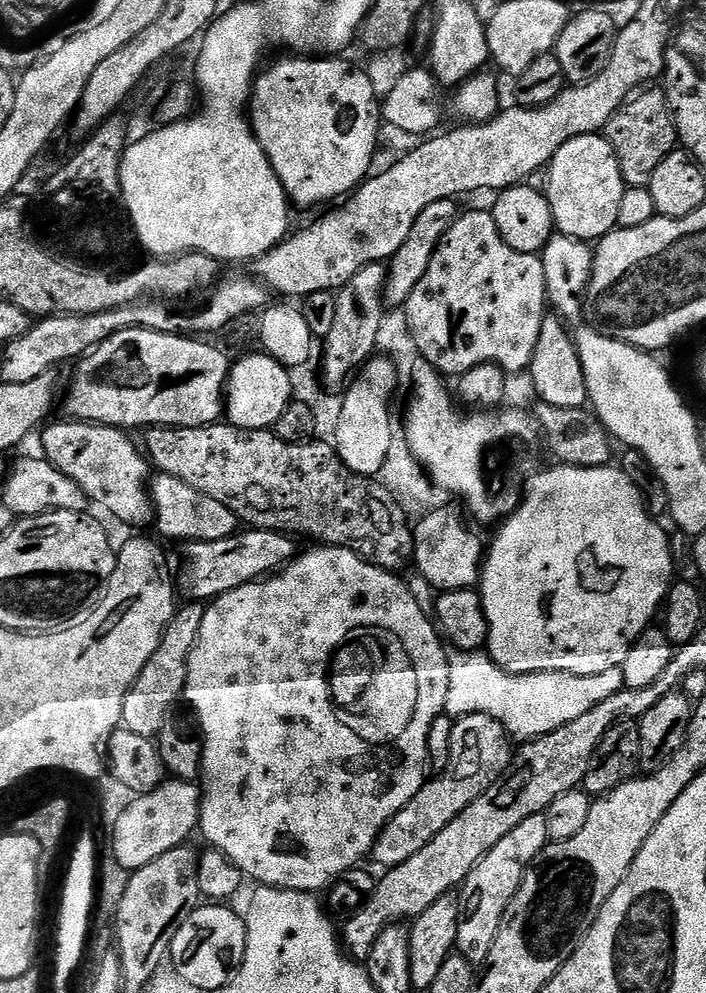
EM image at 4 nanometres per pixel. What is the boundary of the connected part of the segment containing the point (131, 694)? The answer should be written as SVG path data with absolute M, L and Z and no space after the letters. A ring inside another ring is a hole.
M200 602L185 603L167 626L158 650L151 655L150 661L142 668L142 673L132 683L123 703L123 727L134 734L153 739L167 725L166 714L170 706L183 695L188 680L189 654L196 644L198 630L201 629L205 605Z

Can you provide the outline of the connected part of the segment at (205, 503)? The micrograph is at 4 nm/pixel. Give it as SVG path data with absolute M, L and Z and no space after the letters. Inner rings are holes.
M156 474L151 477L150 503L154 513L154 528L168 540L218 542L222 538L237 535L238 521L233 512L222 506L222 502L214 502L214 498L194 490L194 486L173 476Z

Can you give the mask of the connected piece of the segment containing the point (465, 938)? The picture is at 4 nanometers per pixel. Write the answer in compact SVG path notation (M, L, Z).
M543 814L534 818L526 818L526 822L514 826L490 854L486 854L470 870L459 889L460 921L458 922L458 938L456 952L467 958L474 966L487 964L490 950L494 950L494 942L498 938L498 930L502 926L502 918L518 890L522 886L528 868L536 860L536 856L549 844L546 818Z

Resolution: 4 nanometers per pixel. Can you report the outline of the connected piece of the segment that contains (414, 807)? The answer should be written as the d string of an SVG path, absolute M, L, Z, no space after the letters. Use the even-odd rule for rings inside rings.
M470 714L459 717L452 726L452 741L450 742L450 754L448 755L448 765L439 769L435 773L436 777L429 779L420 787L418 794L390 818L380 836L376 840L376 845L370 853L371 859L376 859L381 864L381 869L387 870L406 862L406 858L414 858L430 838L442 834L474 798L486 794L498 778L508 769L508 763L512 761L514 755L513 741L508 735L508 731L494 718L486 714Z

